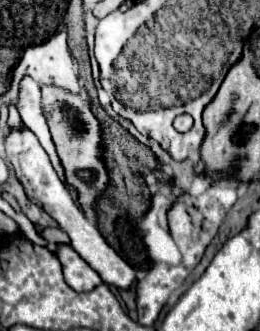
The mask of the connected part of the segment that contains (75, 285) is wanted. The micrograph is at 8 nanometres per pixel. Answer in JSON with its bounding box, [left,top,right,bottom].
[55,246,101,292]

